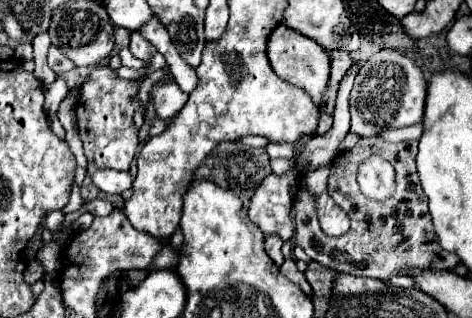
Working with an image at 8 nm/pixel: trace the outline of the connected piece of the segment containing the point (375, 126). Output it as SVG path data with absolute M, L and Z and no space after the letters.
M380 50L368 62L364 62L354 80L354 88L350 92L350 132L358 136L376 136L378 132L388 128L418 124L422 122L424 114L424 98L426 80L422 76L422 70L410 58L398 54L396 50Z

